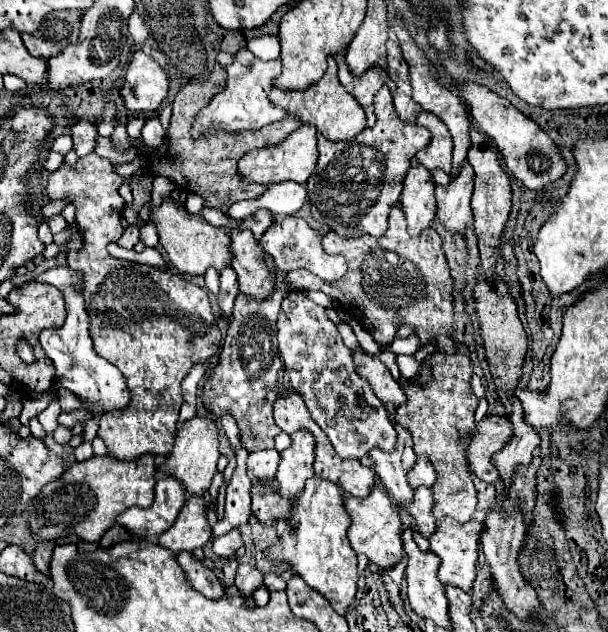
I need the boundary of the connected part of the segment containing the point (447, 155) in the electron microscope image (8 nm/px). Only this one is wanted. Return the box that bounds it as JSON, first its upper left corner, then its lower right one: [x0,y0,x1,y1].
[417,110,453,174]

